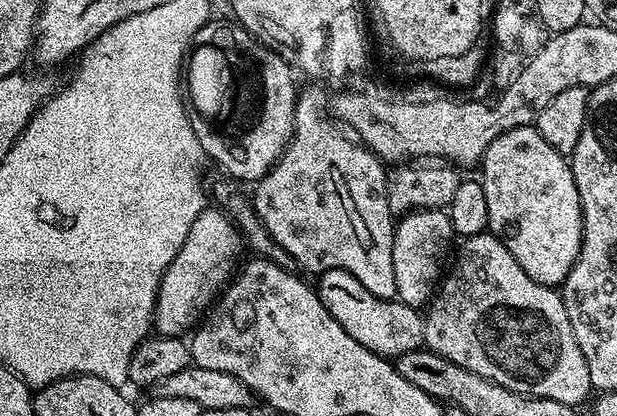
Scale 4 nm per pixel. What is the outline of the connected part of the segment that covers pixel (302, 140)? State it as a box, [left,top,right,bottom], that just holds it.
[253,86,395,299]

